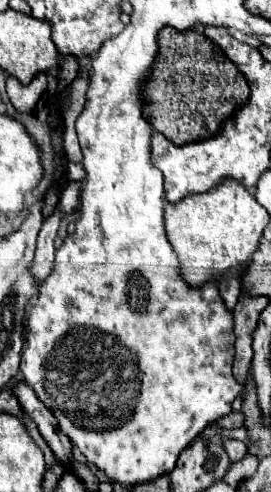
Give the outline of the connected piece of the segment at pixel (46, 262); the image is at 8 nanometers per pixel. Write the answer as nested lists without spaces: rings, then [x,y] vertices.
[[[56,206],[56,210],[44,220],[42,230],[38,232],[36,256],[34,256],[32,266],[30,266],[30,272],[34,274],[34,278],[38,282],[42,282],[54,266],[54,238],[58,234],[58,226],[60,226],[62,218],[64,218],[64,214],[62,214],[60,206]]]

